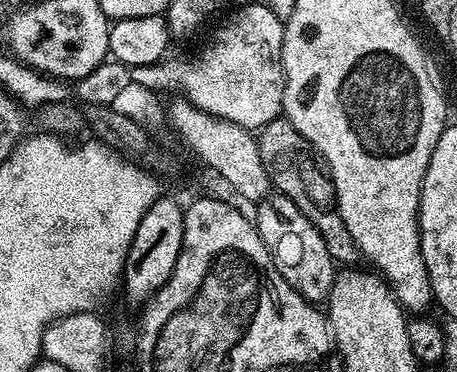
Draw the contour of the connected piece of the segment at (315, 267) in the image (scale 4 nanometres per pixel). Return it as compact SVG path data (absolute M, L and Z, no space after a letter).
M268 195L267 199L258 201L257 208L259 213L253 216L253 223L265 246L275 257L281 278L285 278L285 282L289 282L289 286L293 286L293 290L297 290L297 294L301 294L301 298L310 304L319 306L328 301L337 275L337 265L329 250L325 250L325 242L313 222L297 210L288 196Z

